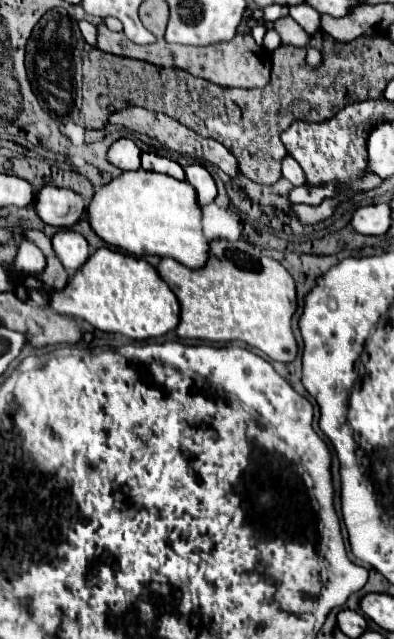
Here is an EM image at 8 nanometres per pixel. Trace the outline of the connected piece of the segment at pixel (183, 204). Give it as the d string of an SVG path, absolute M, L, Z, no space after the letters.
M144 169L124 171L118 177L112 177L108 183L94 189L90 205L86 205L90 227L106 243L134 255L172 257L190 269L198 269L206 263L208 239L202 235L200 213L190 183Z

